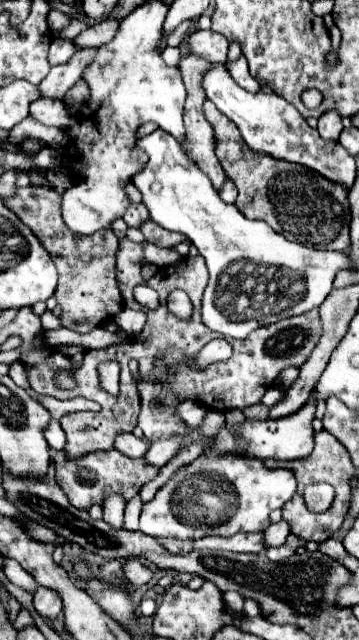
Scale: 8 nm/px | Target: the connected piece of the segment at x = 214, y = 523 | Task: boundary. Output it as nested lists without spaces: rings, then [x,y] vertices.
[[[224,455],[204,463],[204,459],[198,457],[192,465],[180,469],[156,497],[142,507],[140,531],[156,539],[200,539],[204,535],[232,537],[236,533],[264,531],[264,527],[270,525],[268,515],[292,499],[294,491],[296,479],[292,471],[266,469],[260,459]]]

